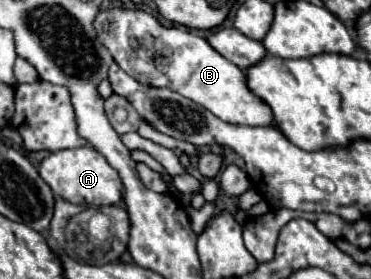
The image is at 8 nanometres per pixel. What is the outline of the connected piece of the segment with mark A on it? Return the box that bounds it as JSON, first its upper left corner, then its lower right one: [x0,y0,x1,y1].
[39,145,123,207]

